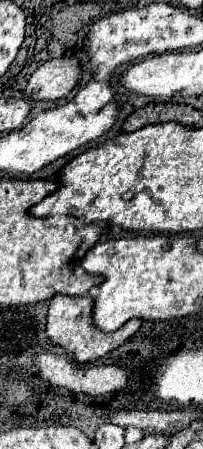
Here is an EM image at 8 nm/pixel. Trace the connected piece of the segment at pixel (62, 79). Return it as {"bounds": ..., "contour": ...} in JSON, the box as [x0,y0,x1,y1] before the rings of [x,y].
{"bounds":[26,55,82,101],"contour":[[[74,55],[50,59],[30,77],[26,95],[32,101],[56,101],[66,97],[80,83],[80,79],[82,67]]]}

